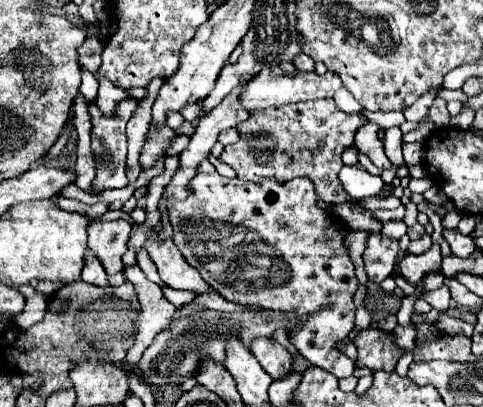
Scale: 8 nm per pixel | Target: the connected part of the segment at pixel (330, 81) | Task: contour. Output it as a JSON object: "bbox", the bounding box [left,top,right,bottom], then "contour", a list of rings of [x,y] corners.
{"bbox":[239,66,339,112],"contour":[[[279,66],[275,68],[263,68],[259,74],[255,74],[249,84],[243,88],[239,96],[239,104],[253,112],[253,110],[265,110],[271,106],[283,106],[287,102],[301,102],[301,100],[315,100],[315,98],[333,98],[333,94],[339,90],[339,78],[333,72],[327,72],[323,76],[317,76],[315,72],[299,72],[295,78],[289,78],[283,74]]]}

